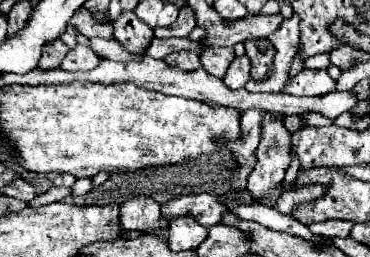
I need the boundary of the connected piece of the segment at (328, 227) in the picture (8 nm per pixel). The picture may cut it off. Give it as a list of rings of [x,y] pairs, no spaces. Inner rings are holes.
[[[326,220],[326,222],[316,222],[316,224],[310,224],[308,228],[312,230],[312,234],[318,234],[318,236],[326,236],[326,238],[334,238],[334,236],[340,236],[340,238],[346,238],[352,230],[352,220]]]

